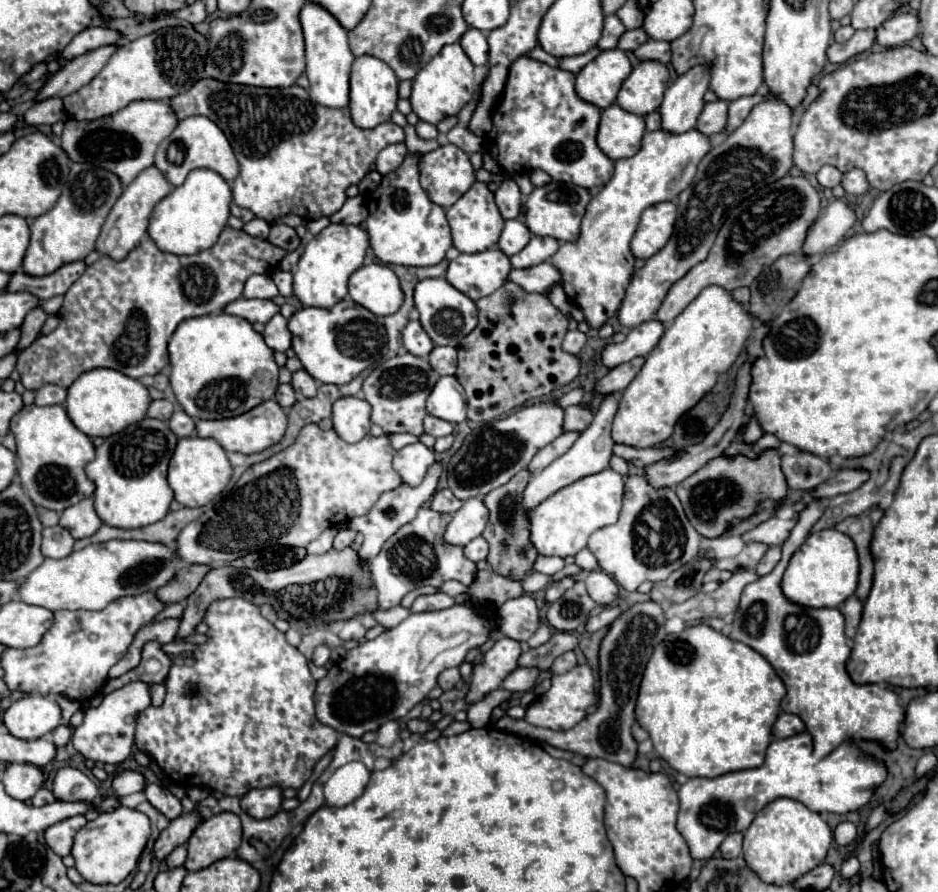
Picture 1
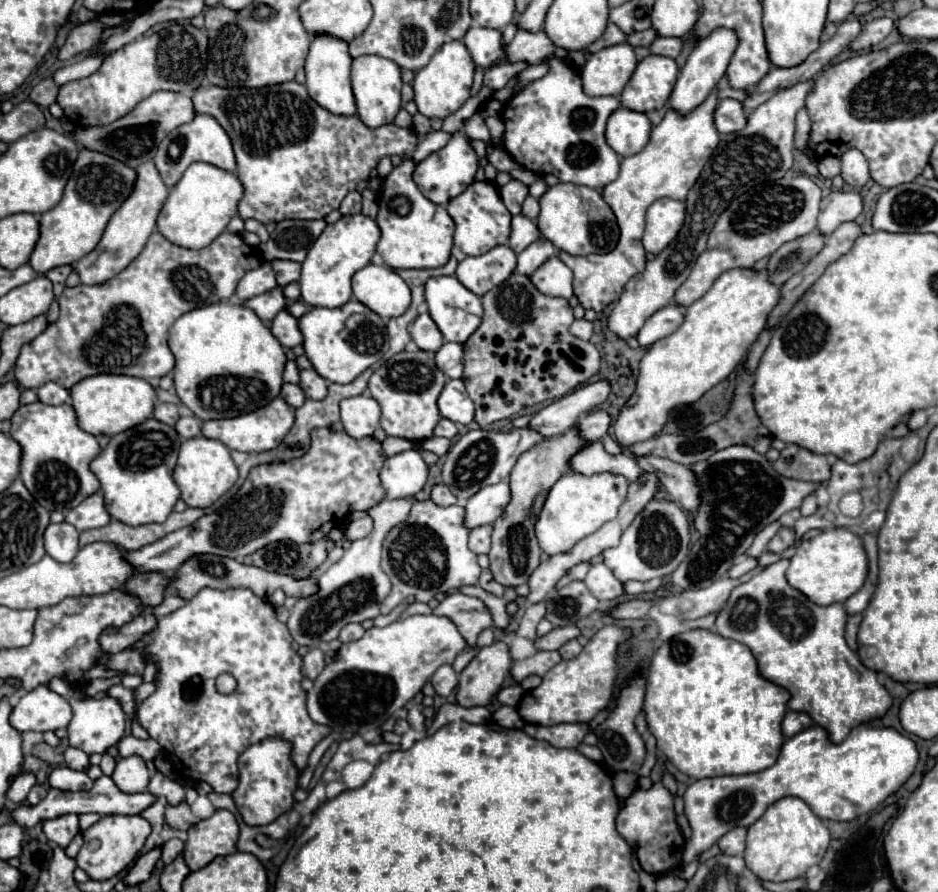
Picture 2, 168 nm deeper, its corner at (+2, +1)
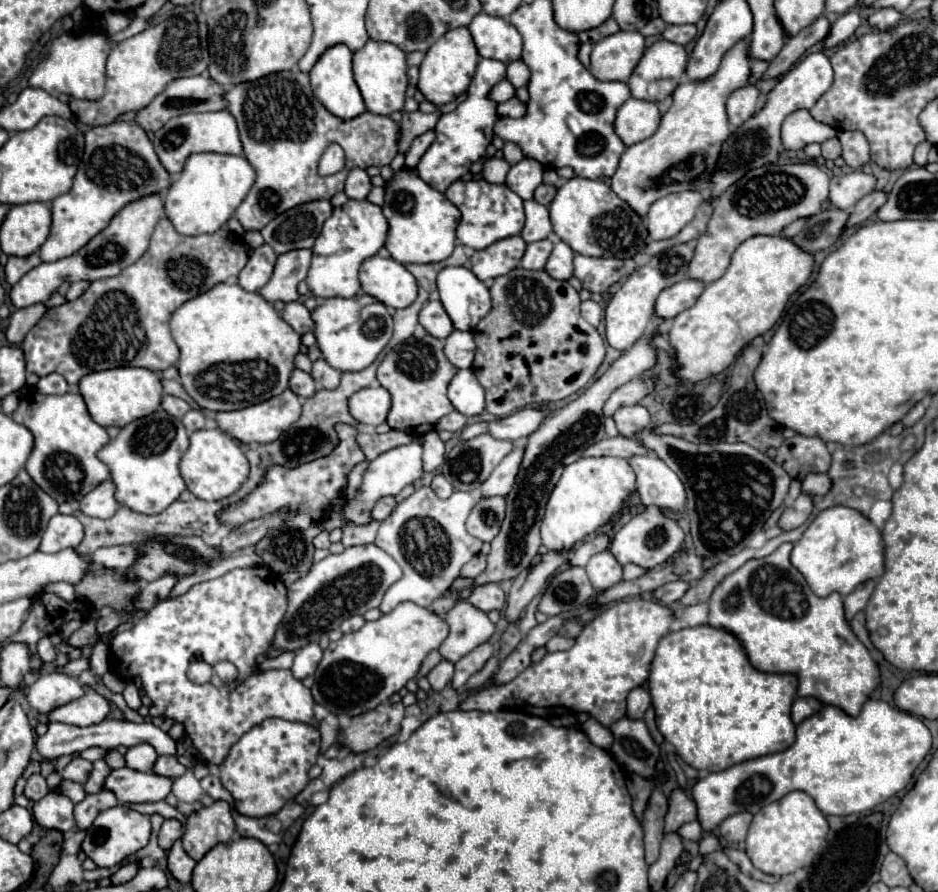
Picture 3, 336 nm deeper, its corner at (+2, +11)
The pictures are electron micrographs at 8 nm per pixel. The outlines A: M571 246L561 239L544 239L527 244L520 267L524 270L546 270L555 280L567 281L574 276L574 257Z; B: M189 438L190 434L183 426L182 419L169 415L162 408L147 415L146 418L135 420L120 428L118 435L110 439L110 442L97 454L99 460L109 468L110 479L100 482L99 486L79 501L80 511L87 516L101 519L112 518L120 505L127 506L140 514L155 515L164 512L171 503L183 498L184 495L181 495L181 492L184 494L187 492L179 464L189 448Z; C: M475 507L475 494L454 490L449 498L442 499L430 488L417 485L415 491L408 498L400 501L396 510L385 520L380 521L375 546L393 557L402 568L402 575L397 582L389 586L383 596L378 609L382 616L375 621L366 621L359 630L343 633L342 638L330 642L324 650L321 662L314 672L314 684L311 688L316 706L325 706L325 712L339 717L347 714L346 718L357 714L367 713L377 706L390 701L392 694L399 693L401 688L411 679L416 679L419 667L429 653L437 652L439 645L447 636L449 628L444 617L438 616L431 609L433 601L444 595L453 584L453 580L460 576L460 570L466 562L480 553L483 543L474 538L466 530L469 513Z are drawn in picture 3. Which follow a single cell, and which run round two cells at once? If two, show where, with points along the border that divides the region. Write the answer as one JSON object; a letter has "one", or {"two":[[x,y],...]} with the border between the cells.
{"A":{"two":[[555,240],[549,254],[544,268]]},"B":{"two":[[110,479],[115,486],[114,498],[120,504]]},"C":{"two":[[429,608],[415,604],[412,601],[402,601],[390,611],[382,614]]}}

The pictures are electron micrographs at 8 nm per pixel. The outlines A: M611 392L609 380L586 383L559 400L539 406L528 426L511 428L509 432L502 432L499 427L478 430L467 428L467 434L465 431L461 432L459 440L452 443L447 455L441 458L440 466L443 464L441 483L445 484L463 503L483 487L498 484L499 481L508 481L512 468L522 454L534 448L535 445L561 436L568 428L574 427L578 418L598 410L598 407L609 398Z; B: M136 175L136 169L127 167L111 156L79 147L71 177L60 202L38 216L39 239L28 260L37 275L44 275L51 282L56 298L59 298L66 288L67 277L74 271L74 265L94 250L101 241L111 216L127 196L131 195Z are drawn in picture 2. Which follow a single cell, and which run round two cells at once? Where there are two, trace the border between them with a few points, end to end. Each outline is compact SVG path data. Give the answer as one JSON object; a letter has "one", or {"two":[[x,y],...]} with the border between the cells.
{"A":{"two":[[528,425],[539,432],[550,438]]},"B":{"two":[[73,266],[69,264],[59,265],[43,274]]}}

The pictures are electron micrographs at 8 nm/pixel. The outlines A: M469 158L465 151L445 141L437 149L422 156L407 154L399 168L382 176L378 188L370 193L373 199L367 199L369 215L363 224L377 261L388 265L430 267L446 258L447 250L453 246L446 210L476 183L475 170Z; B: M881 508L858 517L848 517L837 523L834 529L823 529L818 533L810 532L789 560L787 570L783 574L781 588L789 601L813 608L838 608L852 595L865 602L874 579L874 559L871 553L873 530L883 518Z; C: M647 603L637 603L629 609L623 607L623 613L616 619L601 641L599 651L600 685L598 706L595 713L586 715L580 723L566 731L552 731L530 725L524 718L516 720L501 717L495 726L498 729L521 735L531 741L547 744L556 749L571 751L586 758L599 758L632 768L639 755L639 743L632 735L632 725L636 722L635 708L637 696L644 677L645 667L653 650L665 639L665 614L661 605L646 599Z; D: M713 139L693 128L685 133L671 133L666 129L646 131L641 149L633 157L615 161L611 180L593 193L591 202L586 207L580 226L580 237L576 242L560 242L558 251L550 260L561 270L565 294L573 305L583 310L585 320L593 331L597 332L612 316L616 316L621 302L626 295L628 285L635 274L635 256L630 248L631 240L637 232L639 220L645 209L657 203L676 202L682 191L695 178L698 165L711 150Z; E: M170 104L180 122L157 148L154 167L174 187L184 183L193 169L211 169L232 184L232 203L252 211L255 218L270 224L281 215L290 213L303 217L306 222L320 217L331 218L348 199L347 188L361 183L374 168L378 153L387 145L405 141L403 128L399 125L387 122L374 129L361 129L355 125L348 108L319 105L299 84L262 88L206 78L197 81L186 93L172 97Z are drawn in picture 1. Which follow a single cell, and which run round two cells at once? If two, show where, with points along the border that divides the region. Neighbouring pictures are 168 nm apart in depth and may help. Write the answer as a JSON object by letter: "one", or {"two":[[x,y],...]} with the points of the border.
{"A":{"two":[[420,156],[418,160],[419,184],[426,194],[445,210]]},"B":{"two":[[834,529],[844,532],[852,540],[856,548],[859,570],[854,593]]},"C":"one","D":"one","E":{"two":[[180,120],[201,114],[218,126],[228,141],[239,167],[232,183]]}}

